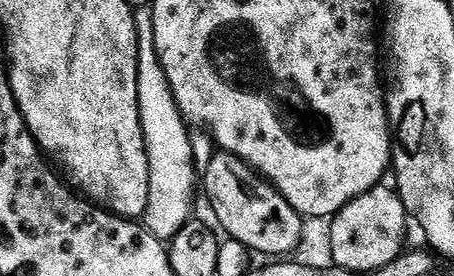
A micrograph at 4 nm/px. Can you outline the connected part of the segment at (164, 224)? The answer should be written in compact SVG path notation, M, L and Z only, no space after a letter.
M151 40L138 48L138 106L150 162L150 198L142 223L157 238L168 242L193 215L192 194L198 190L198 173L192 161L189 125L176 105L172 87Z

